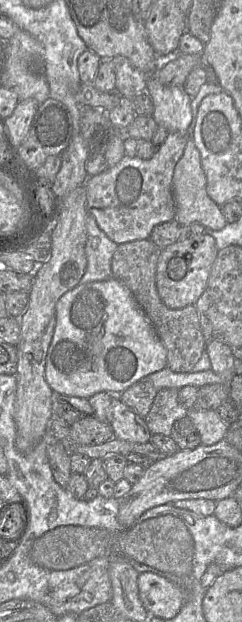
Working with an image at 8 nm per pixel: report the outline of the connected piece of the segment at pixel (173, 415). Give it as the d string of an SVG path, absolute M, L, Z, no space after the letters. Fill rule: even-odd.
M165 388L157 392L151 409L145 417L151 434L170 436L174 423L188 414L188 409L179 401L179 390Z

